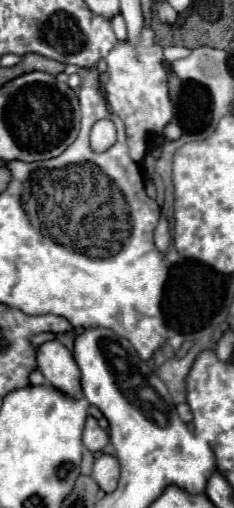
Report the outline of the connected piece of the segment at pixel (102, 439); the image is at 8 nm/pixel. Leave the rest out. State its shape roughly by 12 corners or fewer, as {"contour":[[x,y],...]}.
{"contour":[[89,417],[83,431],[83,445],[101,451],[109,443],[97,419]]}

